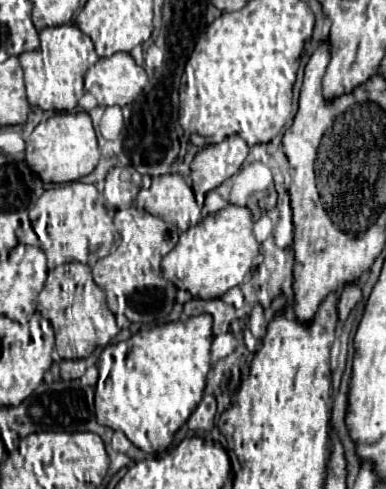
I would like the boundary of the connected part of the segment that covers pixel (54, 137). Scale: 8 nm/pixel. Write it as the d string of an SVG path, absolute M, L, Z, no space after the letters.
M85 111L79 113L55 113L47 121L39 123L31 137L29 147L25 149L27 165L43 179L43 183L69 183L89 175L95 169L101 149L97 145L97 136L91 117Z

